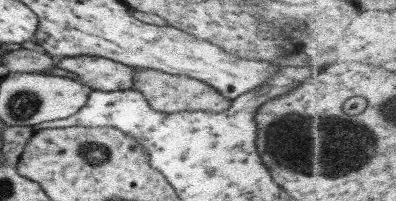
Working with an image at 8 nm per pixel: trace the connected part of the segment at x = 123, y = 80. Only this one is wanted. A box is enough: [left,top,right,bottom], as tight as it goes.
[56,56,134,91]

